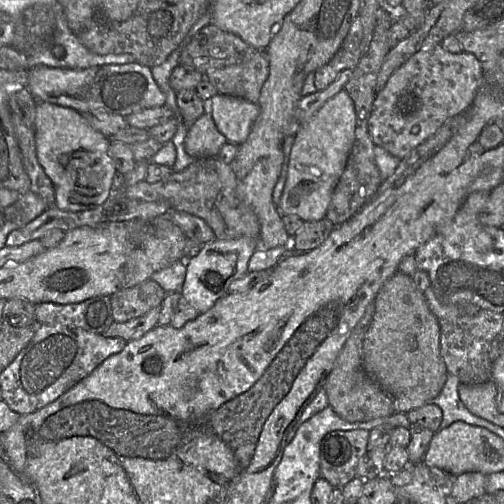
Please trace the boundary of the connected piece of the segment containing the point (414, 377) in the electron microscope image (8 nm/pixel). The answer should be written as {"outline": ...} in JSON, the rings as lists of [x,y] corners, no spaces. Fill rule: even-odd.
{"outline":[[[399,270],[381,287],[375,299],[375,313],[363,340],[362,365],[365,372],[393,399],[395,412],[420,408],[439,395],[448,376],[440,352],[441,326],[413,277]]]}

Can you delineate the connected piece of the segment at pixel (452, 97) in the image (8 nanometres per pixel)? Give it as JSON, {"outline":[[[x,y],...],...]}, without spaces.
{"outline":[[[442,44],[416,52],[376,93],[369,118],[372,142],[402,160],[447,120],[467,112],[485,83],[481,62],[472,53],[451,53]]]}

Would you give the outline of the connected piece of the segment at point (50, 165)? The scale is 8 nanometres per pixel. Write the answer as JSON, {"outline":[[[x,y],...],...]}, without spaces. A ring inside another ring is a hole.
{"outline":[[[38,102],[34,121],[37,158],[55,189],[55,203],[58,209],[82,212],[94,209],[113,196],[113,178],[117,172],[109,155],[110,140],[96,131],[78,111],[48,102]]]}

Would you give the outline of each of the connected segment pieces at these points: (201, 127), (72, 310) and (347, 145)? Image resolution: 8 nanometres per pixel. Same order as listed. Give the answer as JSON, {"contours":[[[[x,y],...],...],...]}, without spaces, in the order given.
{"contours":[[[[210,111],[205,112],[188,128],[185,151],[192,158],[217,158],[221,148],[228,141],[217,129]]],[[[96,296],[79,303],[44,302],[35,305],[37,324],[79,327],[102,334],[114,322],[110,296]]],[[[344,89],[300,126],[295,135],[288,178],[279,204],[282,216],[296,215],[304,222],[326,218],[332,194],[345,170],[355,141],[355,130],[355,105]]]]}

